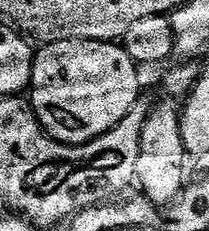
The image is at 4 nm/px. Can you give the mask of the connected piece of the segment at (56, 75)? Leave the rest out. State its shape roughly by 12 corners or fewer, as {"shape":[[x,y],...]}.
{"shape":[[71,38],[32,60],[30,109],[57,142],[133,113],[123,45]]}

